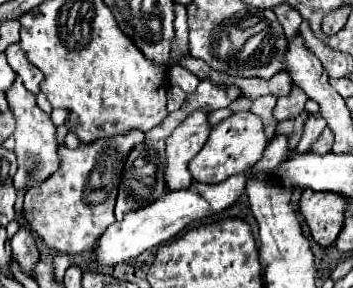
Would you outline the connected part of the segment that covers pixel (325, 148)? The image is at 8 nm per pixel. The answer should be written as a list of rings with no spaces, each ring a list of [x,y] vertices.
[[[326,127],[318,140],[311,146],[311,152],[325,155],[325,153],[329,153],[332,148],[333,144],[333,134],[331,133],[331,130]]]

